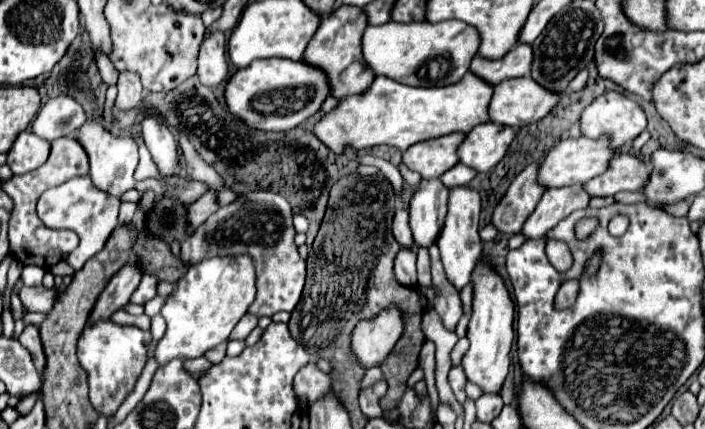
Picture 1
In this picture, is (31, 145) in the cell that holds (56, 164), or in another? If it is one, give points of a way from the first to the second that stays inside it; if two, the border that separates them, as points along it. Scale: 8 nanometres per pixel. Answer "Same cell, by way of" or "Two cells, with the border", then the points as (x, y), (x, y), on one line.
Two cells, with the border (14, 175), (24, 175), (41, 167), (41, 165), (43, 165), (43, 163), (47, 161), (49, 155), (51, 154), (51, 142)

